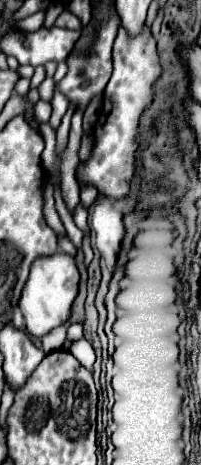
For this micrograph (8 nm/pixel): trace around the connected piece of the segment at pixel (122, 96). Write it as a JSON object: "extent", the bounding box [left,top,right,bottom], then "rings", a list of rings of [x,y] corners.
{"extent":[76,27,160,199],"rings":[[[120,27],[114,41],[114,73],[104,91],[104,105],[96,121],[96,145],[94,153],[86,165],[78,165],[76,177],[84,183],[92,183],[98,193],[120,199],[128,193],[128,181],[134,173],[134,151],[136,151],[136,133],[138,117],[152,99],[152,83],[160,75],[160,63],[156,53],[156,41],[144,27],[142,35],[130,39]]]}

